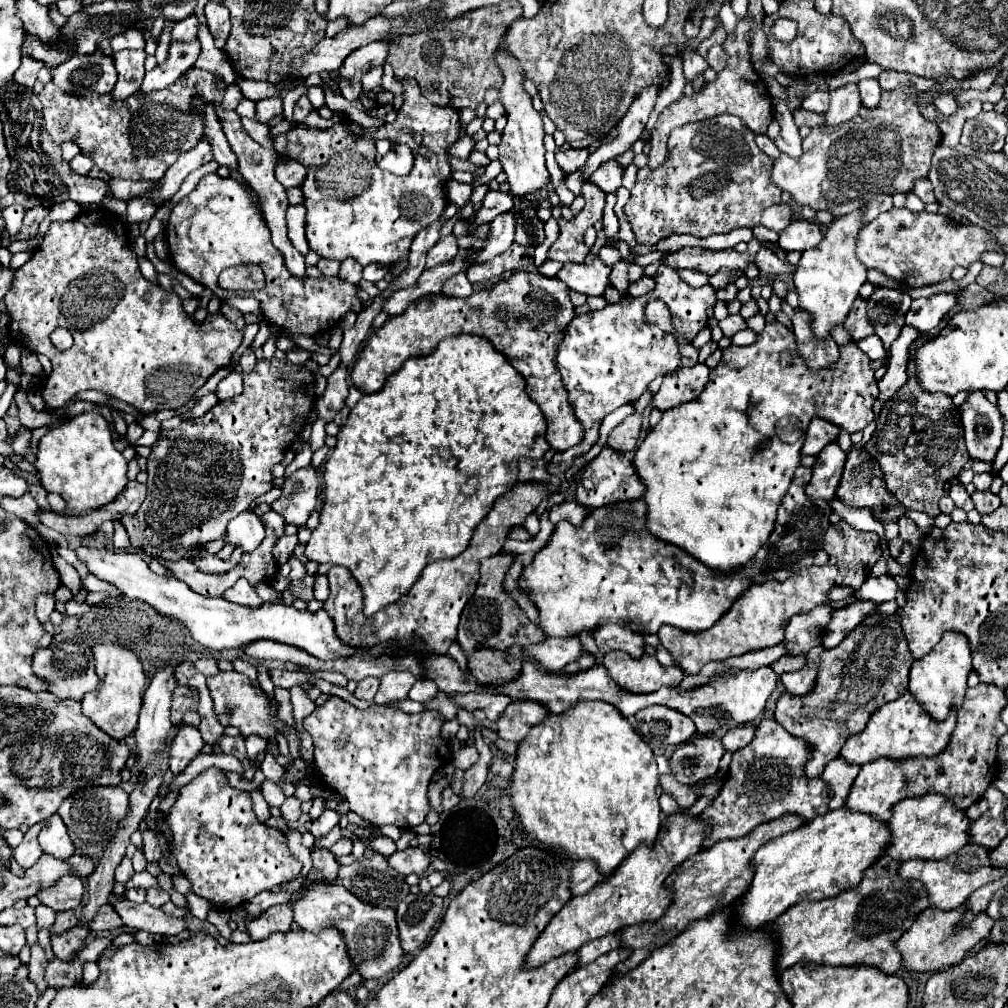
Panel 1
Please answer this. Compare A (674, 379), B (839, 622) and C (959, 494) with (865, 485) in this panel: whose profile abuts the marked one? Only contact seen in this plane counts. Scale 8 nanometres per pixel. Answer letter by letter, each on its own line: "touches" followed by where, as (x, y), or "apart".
A: apart
B: apart
C: apart

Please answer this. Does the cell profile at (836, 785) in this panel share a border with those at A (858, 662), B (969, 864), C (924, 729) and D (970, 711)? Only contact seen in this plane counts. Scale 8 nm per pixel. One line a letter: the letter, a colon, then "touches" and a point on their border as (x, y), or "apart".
A: touches (827, 763)
B: apart
C: touches (848, 762)
D: touches (850, 786)

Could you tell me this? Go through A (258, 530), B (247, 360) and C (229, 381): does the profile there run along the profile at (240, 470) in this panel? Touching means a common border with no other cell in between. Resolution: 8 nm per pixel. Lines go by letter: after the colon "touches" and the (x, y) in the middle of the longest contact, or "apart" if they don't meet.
A: touches (233, 520)
B: touches (252, 370)
C: touches (238, 394)

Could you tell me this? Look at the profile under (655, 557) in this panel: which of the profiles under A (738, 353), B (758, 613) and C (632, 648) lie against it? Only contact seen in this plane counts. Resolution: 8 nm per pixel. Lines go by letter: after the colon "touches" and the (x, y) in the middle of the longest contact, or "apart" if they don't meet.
A: touches (680, 547)
B: touches (714, 622)
C: touches (613, 622)

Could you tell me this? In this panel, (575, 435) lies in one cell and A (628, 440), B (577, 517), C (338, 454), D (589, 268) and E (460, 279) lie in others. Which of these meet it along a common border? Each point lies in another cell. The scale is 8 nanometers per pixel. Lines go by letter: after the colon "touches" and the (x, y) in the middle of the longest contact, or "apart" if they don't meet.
A: apart
B: apart
C: touches (496, 351)
D: touches (563, 281)
E: touches (457, 296)

